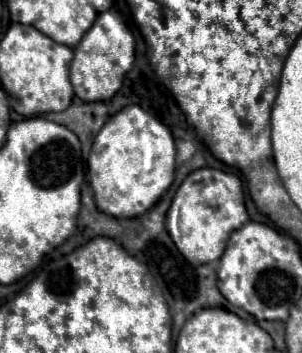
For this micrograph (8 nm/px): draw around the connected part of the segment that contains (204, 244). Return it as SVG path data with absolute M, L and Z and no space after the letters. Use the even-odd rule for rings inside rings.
M203 167L189 173L177 189L165 217L165 227L181 255L195 265L203 265L221 259L229 233L247 221L249 215L243 201L241 179L233 173Z

